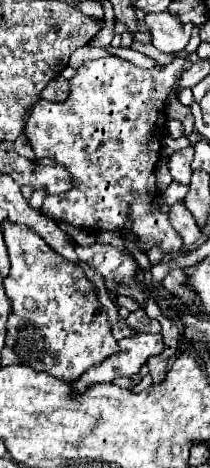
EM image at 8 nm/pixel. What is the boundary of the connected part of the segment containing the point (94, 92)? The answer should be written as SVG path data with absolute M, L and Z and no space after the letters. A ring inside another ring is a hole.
M117 56L101 58L85 62L77 68L77 76L71 78L71 94L67 102L53 104L41 100L37 108L33 108L25 136L29 138L35 154L39 158L55 158L57 164L63 164L75 180L75 188L63 196L47 196L43 202L41 212L51 220L63 220L71 226L79 226L85 230L129 230L137 234L141 248L147 252L151 246L159 246L163 252L175 254L181 250L181 236L169 224L169 216L161 214L153 208L153 200L157 196L155 186L155 164L159 160L161 150L161 136L165 134L165 100L175 84L175 74L187 70L191 66L189 60L175 58L165 68L151 68L143 70L135 64L121 60Z

